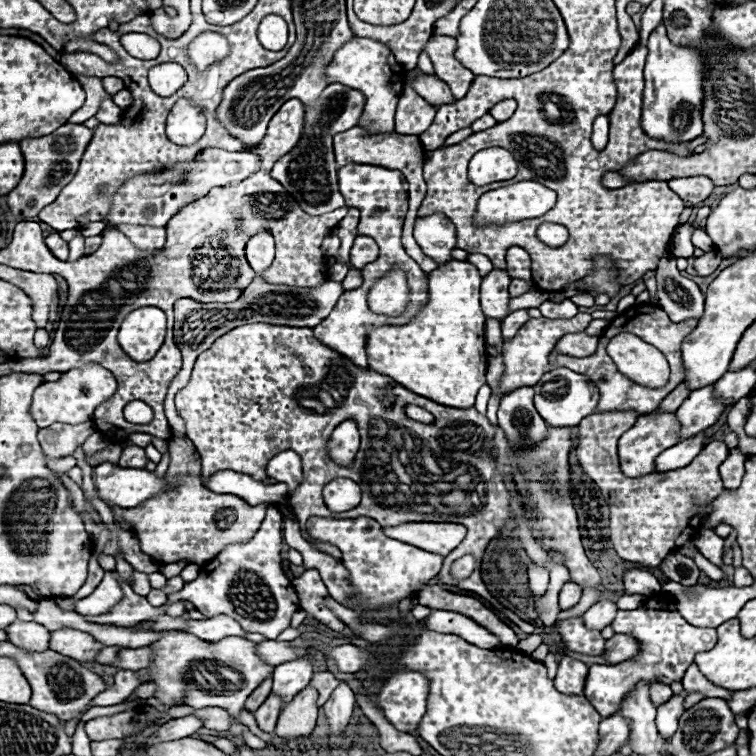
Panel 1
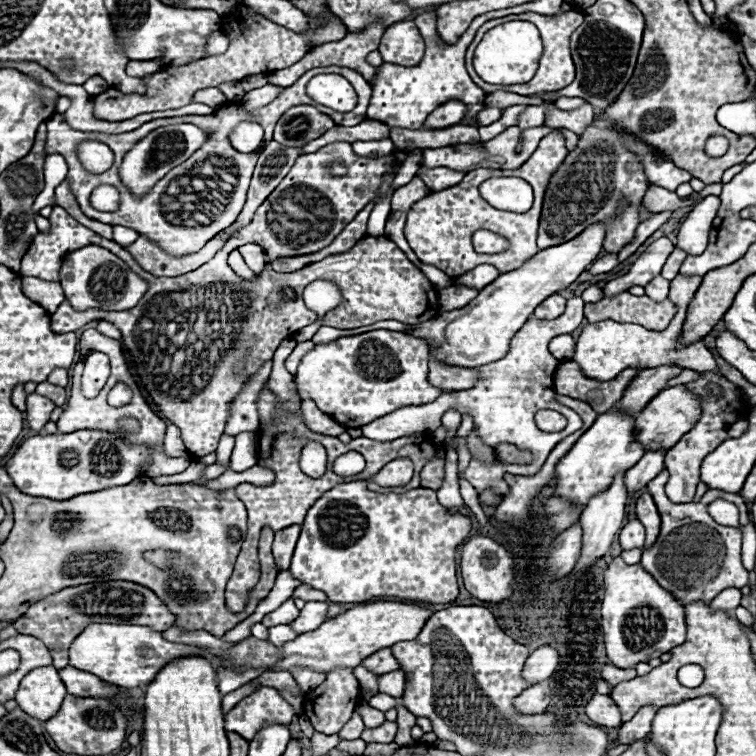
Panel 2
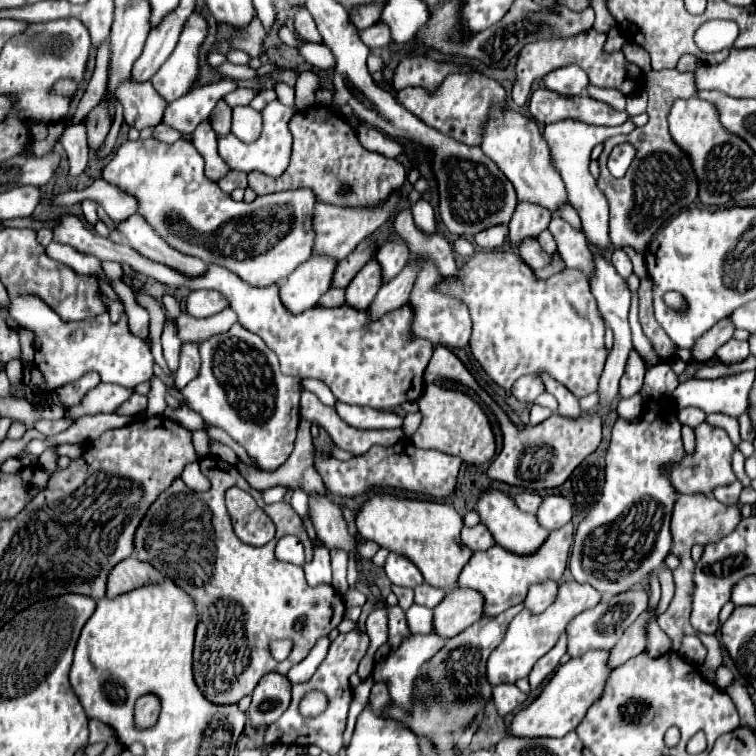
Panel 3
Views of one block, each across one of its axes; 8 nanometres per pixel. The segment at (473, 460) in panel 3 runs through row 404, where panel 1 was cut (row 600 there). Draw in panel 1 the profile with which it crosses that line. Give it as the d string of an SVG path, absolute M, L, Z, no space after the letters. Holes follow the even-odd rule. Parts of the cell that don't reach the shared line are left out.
M426 584L422 588L422 592L418 592L418 604L428 606L432 610L448 610L448 612L458 612L458 614L466 614L472 620L476 620L480 626L488 628L492 634L496 634L502 642L502 646L518 646L518 638L512 632L510 626L506 626L490 608L486 608L478 598L474 596L466 596L466 594L456 594L450 592L446 588L442 588L440 584Z

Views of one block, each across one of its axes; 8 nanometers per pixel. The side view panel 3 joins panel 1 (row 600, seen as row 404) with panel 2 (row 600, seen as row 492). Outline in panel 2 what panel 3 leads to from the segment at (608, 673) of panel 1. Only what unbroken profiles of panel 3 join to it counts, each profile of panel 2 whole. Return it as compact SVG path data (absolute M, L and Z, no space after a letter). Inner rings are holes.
M618 556L604 570L602 632L610 662L618 668L634 668L638 662L648 662L684 644L684 608L640 564L626 564Z

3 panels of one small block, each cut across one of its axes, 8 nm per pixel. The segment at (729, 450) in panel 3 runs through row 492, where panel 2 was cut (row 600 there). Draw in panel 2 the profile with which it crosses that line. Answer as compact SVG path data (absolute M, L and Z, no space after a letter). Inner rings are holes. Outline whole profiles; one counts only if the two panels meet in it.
M662 470L654 480L648 482L648 492L654 496L654 502L658 506L658 512L660 512L660 518L662 518L662 528L660 528L660 536L656 540L656 544L650 548L650 550L644 550L642 554L642 566L670 592L674 594L680 602L696 602L696 600L702 600L706 604L710 604L716 594L722 592L722 588L730 588L730 586L736 586L736 588L742 588L748 584L748 570L742 566L742 528L748 524L748 506L744 502L744 498L740 494L728 494L728 492L720 492L717 489L708 489L703 495L700 502L689 502L675 504L668 500L666 492L664 492L664 486L668 482L668 470ZM714 500L728 500L728 502L734 502L740 510L740 526L738 528L732 528L732 526L720 526L712 520L712 516L708 514L708 506L714 502Z

